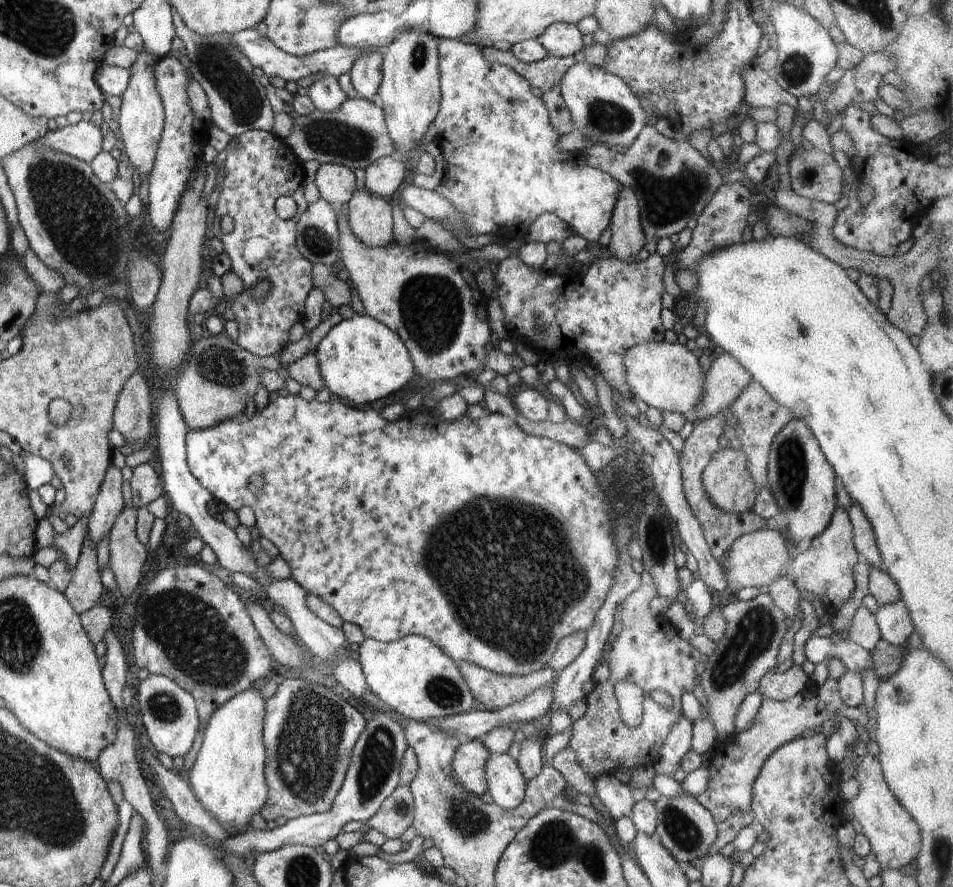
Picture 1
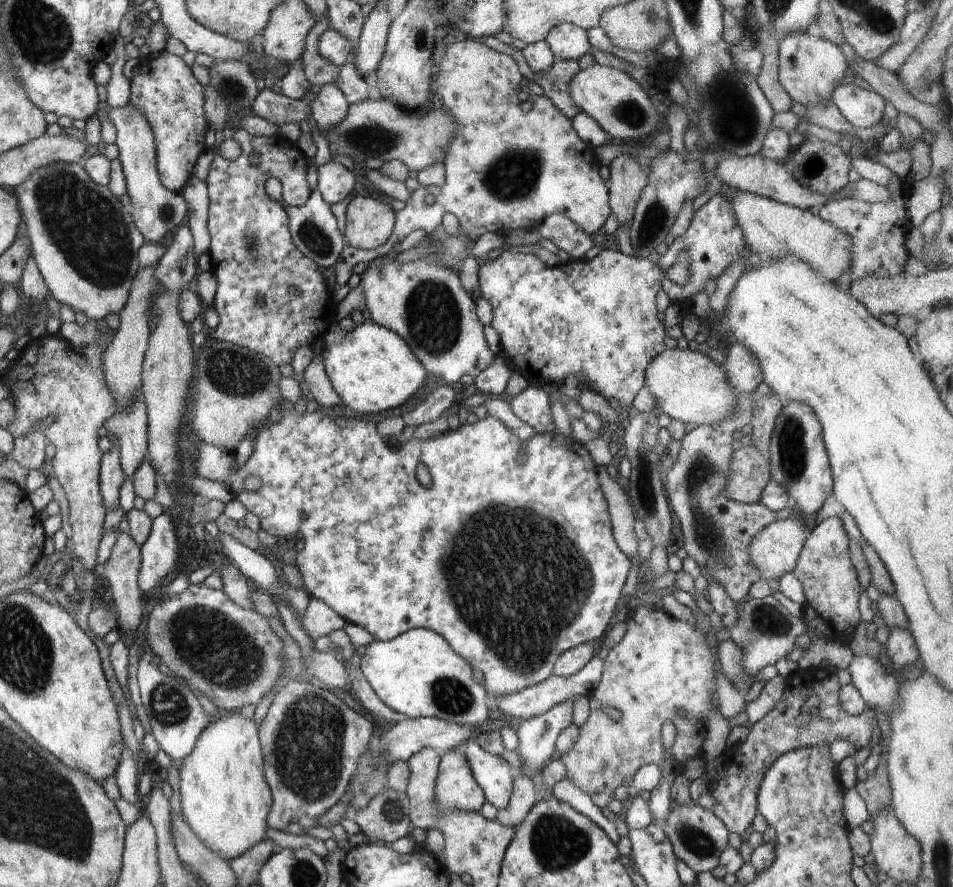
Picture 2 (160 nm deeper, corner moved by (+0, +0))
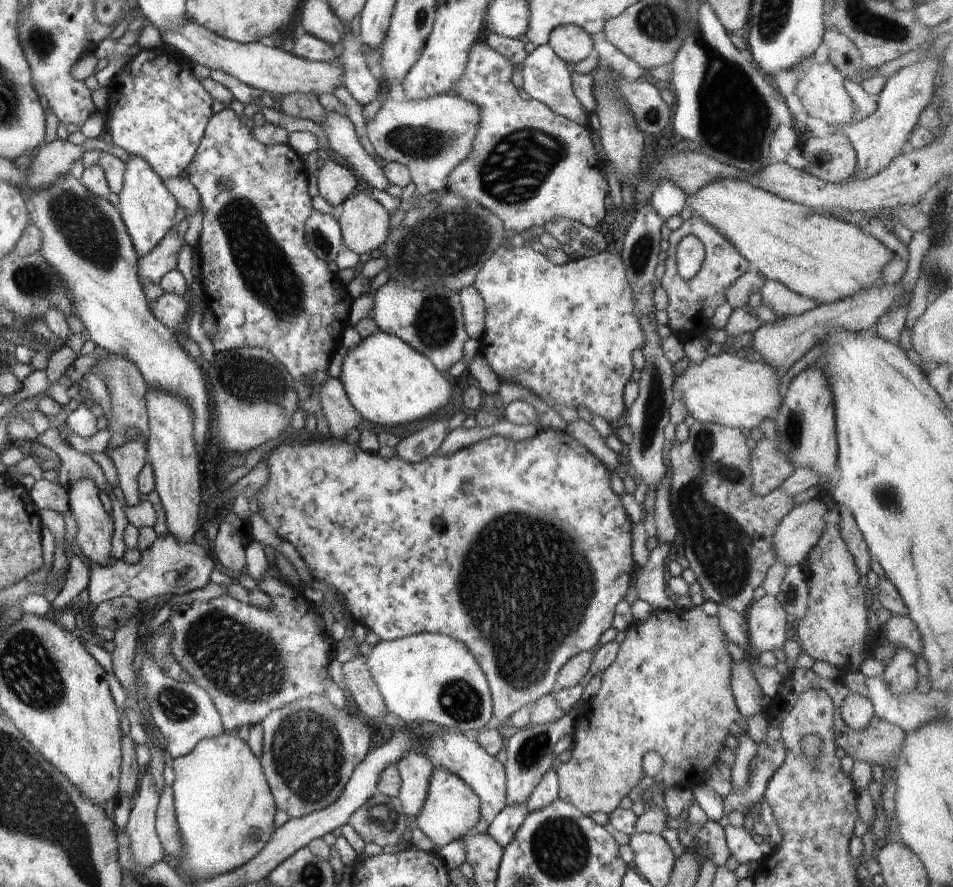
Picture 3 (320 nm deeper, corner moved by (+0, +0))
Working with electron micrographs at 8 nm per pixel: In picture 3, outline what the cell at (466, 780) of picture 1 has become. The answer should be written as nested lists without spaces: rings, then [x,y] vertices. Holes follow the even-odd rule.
[[[434,769],[430,777],[426,800],[411,823],[413,827],[420,828],[440,851],[449,842],[465,837],[469,830],[478,824],[481,819],[480,808],[481,800],[462,779],[446,769]]]

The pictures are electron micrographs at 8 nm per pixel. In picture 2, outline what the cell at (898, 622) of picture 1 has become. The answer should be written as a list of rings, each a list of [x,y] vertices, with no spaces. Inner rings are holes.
[[[895,629],[890,631],[885,649],[887,650],[887,655],[892,659],[894,668],[899,671],[914,665],[914,662],[919,657],[917,641],[914,640],[914,637],[908,630]]]

